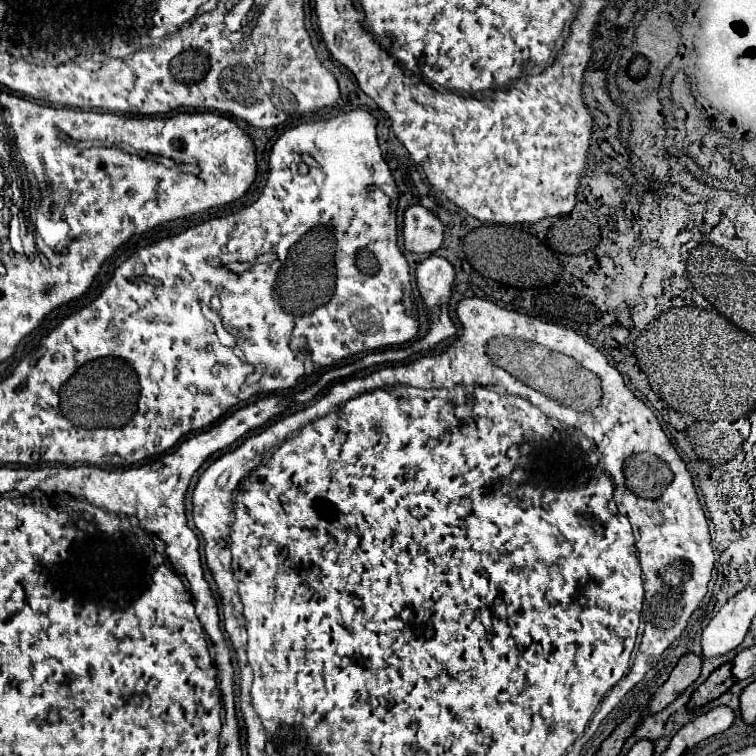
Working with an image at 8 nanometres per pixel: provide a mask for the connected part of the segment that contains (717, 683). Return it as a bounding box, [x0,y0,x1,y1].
[689,662,735,708]

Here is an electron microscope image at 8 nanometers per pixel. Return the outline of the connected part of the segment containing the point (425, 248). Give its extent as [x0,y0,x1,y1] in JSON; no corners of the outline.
[403,206,443,254]

